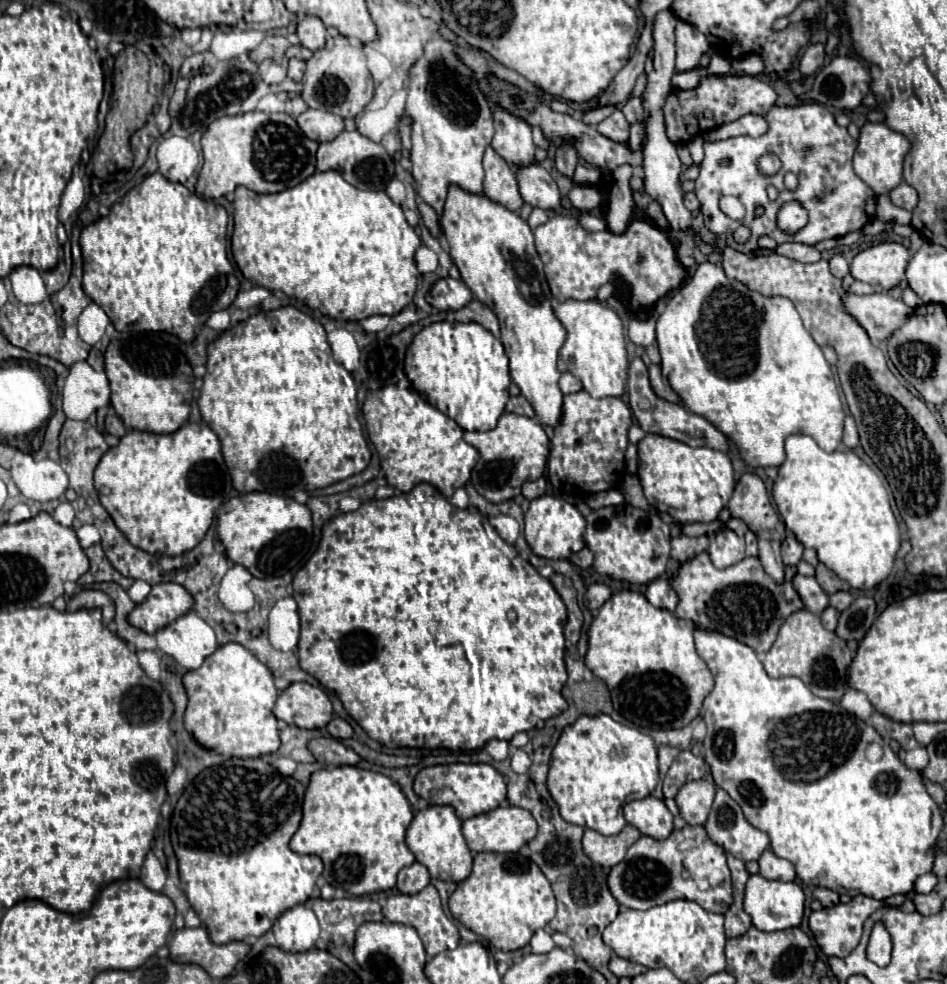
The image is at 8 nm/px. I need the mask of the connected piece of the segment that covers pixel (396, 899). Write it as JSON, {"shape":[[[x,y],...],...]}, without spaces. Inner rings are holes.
{"shape":[[[428,884],[424,890],[420,890],[414,896],[408,896],[408,894],[392,894],[392,896],[388,896],[386,904],[382,908],[382,914],[390,922],[400,922],[400,924],[408,924],[408,926],[416,928],[418,936],[424,942],[424,948],[426,948],[428,956],[436,956],[436,954],[440,954],[444,950],[454,950],[458,946],[458,942],[460,942],[458,928],[444,914],[438,890],[432,884]]]}

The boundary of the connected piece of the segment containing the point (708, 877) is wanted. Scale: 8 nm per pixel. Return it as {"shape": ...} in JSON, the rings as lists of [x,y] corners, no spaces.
{"shape":[[[684,826],[666,840],[640,836],[626,852],[626,858],[608,874],[608,888],[618,904],[634,910],[648,910],[678,898],[692,900],[708,912],[724,914],[732,904],[730,870],[724,850],[714,844],[702,826]]]}

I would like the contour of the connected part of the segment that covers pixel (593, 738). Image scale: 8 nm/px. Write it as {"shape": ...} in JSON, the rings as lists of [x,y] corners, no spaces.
{"shape":[[[606,714],[580,716],[562,730],[552,750],[548,790],[560,808],[560,816],[604,836],[614,836],[626,826],[622,806],[628,800],[646,798],[656,782],[658,754],[654,740],[636,728],[614,722]]]}

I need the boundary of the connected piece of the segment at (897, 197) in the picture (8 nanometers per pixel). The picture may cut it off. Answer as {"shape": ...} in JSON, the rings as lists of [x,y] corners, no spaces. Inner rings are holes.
{"shape":[[[904,182],[890,192],[890,198],[892,198],[892,202],[894,202],[896,206],[906,208],[906,210],[914,210],[916,204],[918,204],[918,194],[916,194],[916,190],[914,190],[910,184],[904,184]]]}

